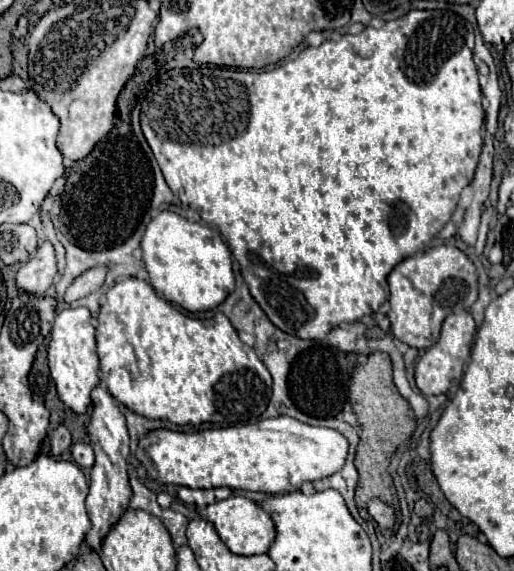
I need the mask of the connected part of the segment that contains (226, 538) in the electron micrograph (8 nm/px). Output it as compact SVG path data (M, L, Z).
M233 495L233 497L227 497L223 501L217 501L213 505L207 505L199 511L199 515L201 515L201 519L209 521L215 527L219 539L235 555L267 553L267 549L275 537L275 525L269 519L269 515L255 501L251 501L243 495Z

